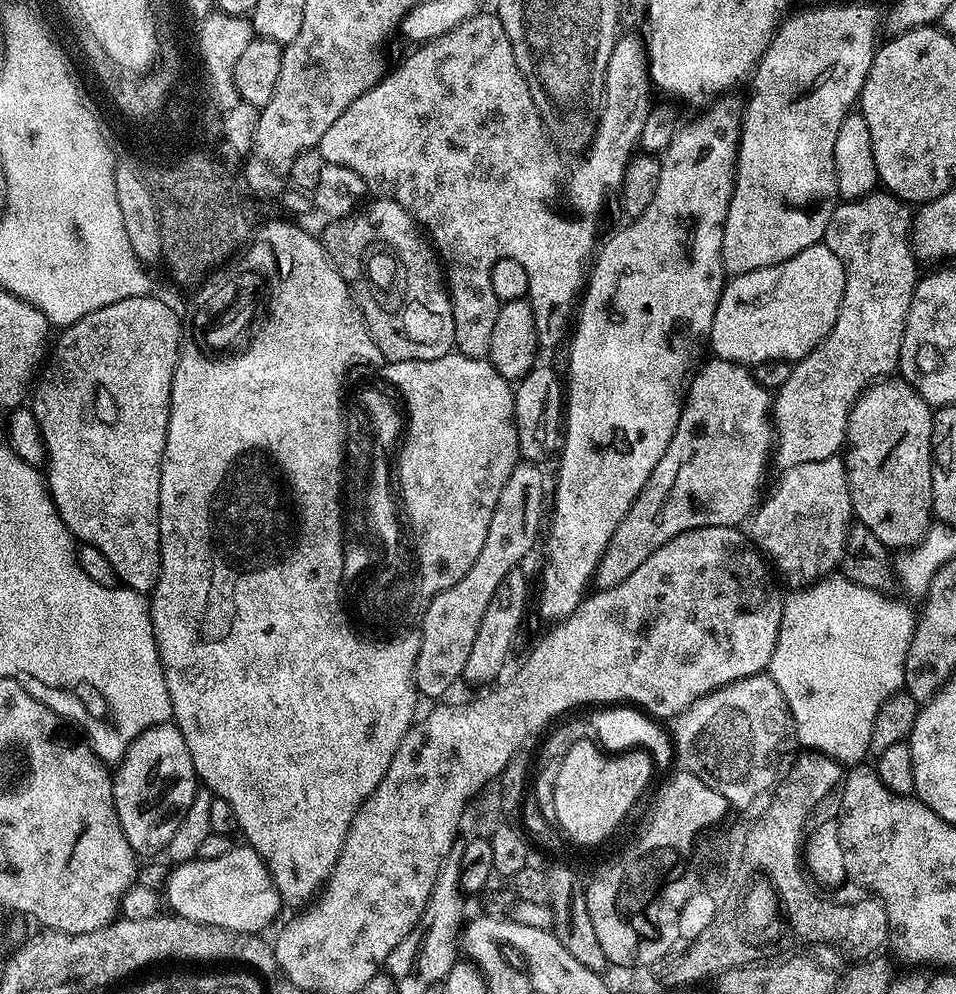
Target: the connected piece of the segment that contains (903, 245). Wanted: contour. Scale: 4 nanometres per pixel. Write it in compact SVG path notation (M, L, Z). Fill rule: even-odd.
M877 190L860 200L837 204L830 218L830 226L826 226L822 242L834 250L843 262L846 290L842 294L838 318L828 337L809 356L792 364L786 386L778 389L774 396L774 428L778 433L778 448L780 444L782 451L792 452L792 464L818 462L837 455L845 447L848 416L856 401L873 382L891 377L897 371L904 323L918 279L918 261L910 243L913 219L913 209L905 201L887 191Z

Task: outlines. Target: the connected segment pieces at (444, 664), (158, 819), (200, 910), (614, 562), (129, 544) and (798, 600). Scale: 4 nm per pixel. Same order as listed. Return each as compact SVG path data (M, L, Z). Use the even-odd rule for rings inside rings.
M520 462L506 478L502 494L498 494L498 506L494 518L490 518L490 530L482 546L482 554L474 558L474 566L459 582L437 593L422 613L418 624L420 649L416 655L414 683L417 693L424 696L444 696L448 687L463 677L466 658L478 638L478 626L490 598L498 586L510 574L512 568L536 544L540 532L540 515L544 512L544 472L539 463Z
M175 723L159 724L143 732L126 750L112 782L118 822L132 851L137 854L163 853L186 810L190 810L197 787L198 777L190 758L190 746L186 746L186 738L182 738Z
M234 846L218 858L175 865L168 873L167 890L169 909L175 915L235 932L259 933L282 909L280 891L264 859L247 846Z
M719 358L703 364L699 365L687 385L684 409L680 411L674 438L670 438L670 446L666 446L666 454L662 454L662 462L654 466L654 474L650 474L646 486L642 486L634 506L630 506L626 518L618 522L618 530L614 530L598 562L594 577L597 589L613 588L626 582L626 578L630 578L630 574L634 574L634 570L654 554L654 550L678 534L702 526L735 528L743 525L743 520L745 523L757 507L756 495L760 492L760 479L764 476L768 447L774 444L769 389L763 388L745 365Z
M149 294L138 298L126 298L120 302L111 303L110 306L102 306L102 310L94 310L94 314L86 314L86 318L67 325L61 331L64 333L56 344L56 353L53 354L52 361L50 361L51 356L47 361L48 369L46 369L47 364L43 369L44 377L42 372L39 379L35 381L34 391L30 396L30 407L44 439L48 491L52 494L52 501L56 503L62 522L81 545L89 544L102 550L102 554L106 554L106 562L114 566L116 579L123 587L133 588L136 592L145 594L151 593L160 577L160 467L168 433L172 383L182 347L179 314L170 305L154 297L155 295Z
M829 574L822 580L816 581L801 587L791 597L790 595L784 601L784 613L782 614L782 622L778 630L778 638L774 646L774 654L770 665L770 675L772 681L778 686L778 690L782 690L782 694L786 698L788 708L792 712L792 717L796 723L796 739L805 749L821 752L826 754L830 759L837 760L841 766L855 766L869 755L868 747L870 746L870 734L872 733L872 723L878 714L878 710L882 706L882 702L886 702L886 698L890 698L894 693L901 691L904 687L904 667L906 666L906 654L910 650L910 642L912 641L912 631L916 628L917 617L912 616L912 612L904 604L899 604L896 600L891 600L891 595L883 592L875 592L866 586L858 586L850 580L837 578L835 575Z

